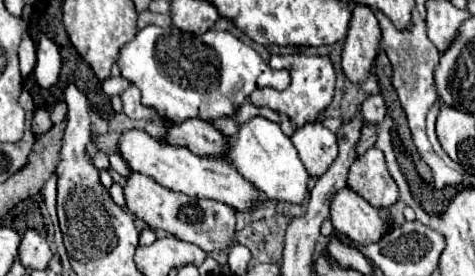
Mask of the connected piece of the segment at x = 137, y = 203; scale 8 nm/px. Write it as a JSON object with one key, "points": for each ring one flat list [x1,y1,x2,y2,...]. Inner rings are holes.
{"points":[[133,173,127,179,125,185,125,199,127,207,133,215,143,219,151,229,163,229,171,235,175,235,181,241,193,243,201,247,203,251,223,251,231,247,233,237,235,237,235,209,229,209,229,205,211,201,211,199,199,199,199,197,189,197,185,193,171,191,157,181,153,181,147,175]]}

